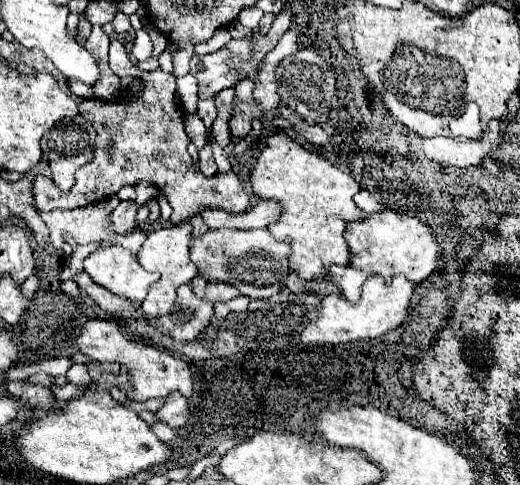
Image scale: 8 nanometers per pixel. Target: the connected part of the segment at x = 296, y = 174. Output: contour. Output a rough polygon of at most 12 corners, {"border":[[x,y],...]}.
{"border":[[285,133],[251,171],[289,267],[319,279],[349,265],[357,181]]}

